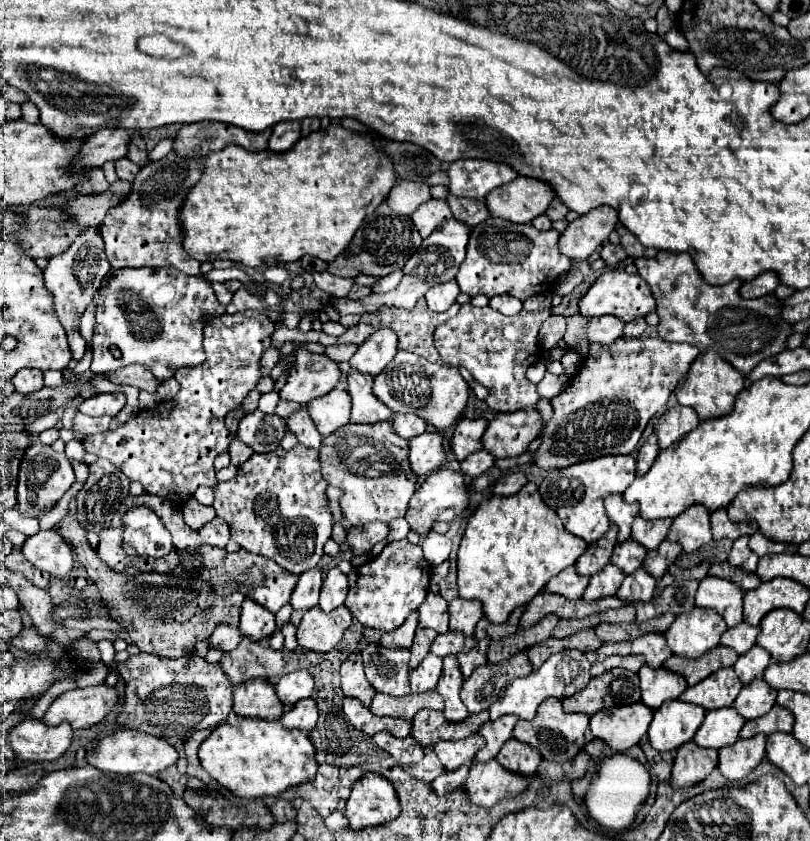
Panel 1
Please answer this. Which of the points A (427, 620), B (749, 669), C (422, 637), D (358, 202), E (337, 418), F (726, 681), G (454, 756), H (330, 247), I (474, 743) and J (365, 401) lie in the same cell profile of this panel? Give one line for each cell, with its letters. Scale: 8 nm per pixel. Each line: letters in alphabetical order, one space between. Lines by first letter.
A
B
C
D H
E
F
G I
J

